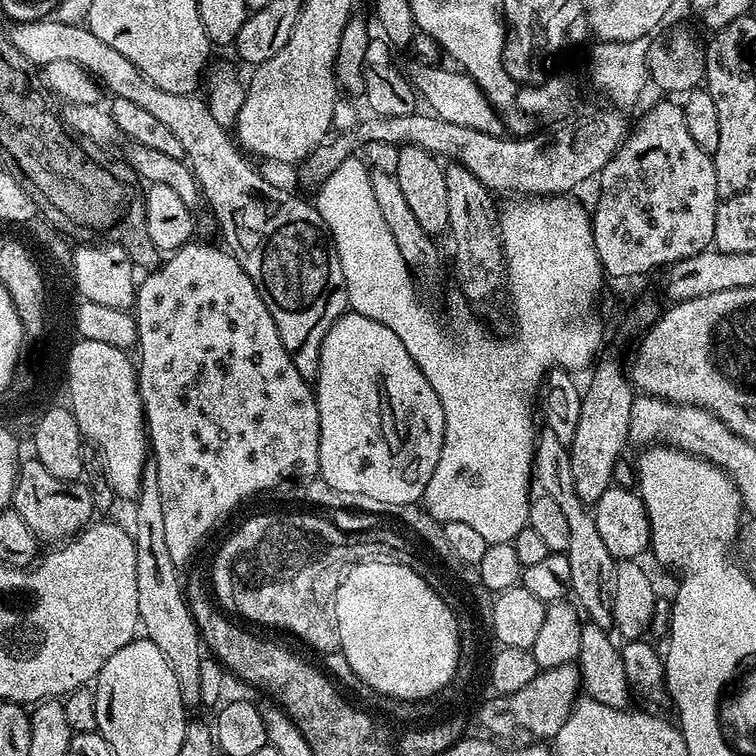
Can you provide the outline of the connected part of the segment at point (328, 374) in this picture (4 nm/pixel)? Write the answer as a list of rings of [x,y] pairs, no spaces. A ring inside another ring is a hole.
[[[345,312],[330,326],[322,342],[314,391],[320,423],[318,476],[337,490],[364,494],[389,506],[417,503],[442,454],[444,415],[434,386],[426,382],[426,374],[418,370],[418,362],[410,358],[398,334],[374,318],[366,318],[366,314]]]

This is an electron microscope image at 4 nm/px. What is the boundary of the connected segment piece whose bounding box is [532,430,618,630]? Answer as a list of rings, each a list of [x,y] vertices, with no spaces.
[[[546,430],[541,431],[536,438],[536,453],[532,456],[532,474],[535,483],[538,482],[544,487],[541,488],[543,495],[558,502],[566,518],[566,526],[570,529],[570,546],[566,555],[570,562],[571,595],[579,611],[599,628],[611,629],[614,624],[614,578],[618,561],[610,554],[610,550],[606,550],[606,545],[598,534],[595,515],[590,511],[589,505],[584,504],[582,498],[578,498],[578,490],[574,490],[574,470],[570,466],[568,445],[558,442],[554,434]]]

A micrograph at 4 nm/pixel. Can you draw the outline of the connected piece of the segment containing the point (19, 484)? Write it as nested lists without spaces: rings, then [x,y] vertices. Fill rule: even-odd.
[[[28,458],[21,463],[16,474],[11,507],[15,508],[18,514],[22,514],[26,526],[30,526],[30,530],[34,530],[34,534],[41,541],[67,542],[77,532],[83,532],[88,527],[93,519],[94,501],[87,484],[54,478],[54,474],[50,474],[50,470],[42,466],[42,462]]]

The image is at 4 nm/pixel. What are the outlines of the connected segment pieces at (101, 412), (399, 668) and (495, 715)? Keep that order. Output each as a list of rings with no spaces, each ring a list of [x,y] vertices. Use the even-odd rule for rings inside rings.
[[[77,339],[71,351],[72,382],[66,386],[66,393],[72,399],[71,409],[85,441],[93,440],[95,451],[104,460],[108,486],[117,497],[129,502],[135,501],[142,486],[143,464],[150,457],[148,430],[144,423],[144,407],[140,397],[138,368],[127,351],[116,349],[103,342]]]
[[[366,562],[355,564],[344,573],[344,580],[337,590],[337,616],[338,616],[338,638],[340,639],[339,651],[343,653],[346,662],[353,668],[354,674],[364,683],[365,689],[377,692],[381,698],[399,700],[401,702],[427,701],[443,691],[456,674],[456,663],[459,661],[460,638],[456,630],[456,615],[446,606],[446,602],[436,591],[432,589],[431,583],[419,576],[415,567],[406,565],[389,564],[385,562]]]
[[[576,664],[546,668],[537,671],[535,678],[522,686],[522,690],[514,690],[514,694],[509,696],[493,695],[493,700],[485,702],[480,720],[489,732],[485,732],[489,737],[499,738],[504,742],[511,741],[508,739],[519,732],[525,732],[533,741],[548,742],[558,734],[562,722],[566,722],[581,692],[580,669]]]

